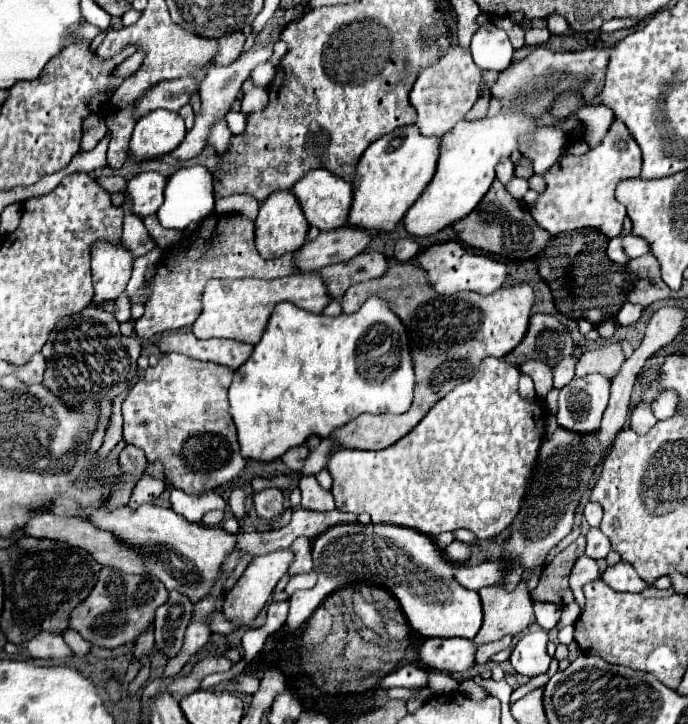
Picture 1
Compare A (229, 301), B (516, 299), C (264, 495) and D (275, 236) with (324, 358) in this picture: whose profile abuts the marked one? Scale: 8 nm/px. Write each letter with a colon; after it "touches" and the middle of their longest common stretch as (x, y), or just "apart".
A: touches (294, 305)
B: touches (410, 357)
C: apart
D: apart

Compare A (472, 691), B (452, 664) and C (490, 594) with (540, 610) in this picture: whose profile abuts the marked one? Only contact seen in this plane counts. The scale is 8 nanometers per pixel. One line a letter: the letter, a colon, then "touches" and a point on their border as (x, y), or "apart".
A: apart
B: apart
C: touches (532, 611)

